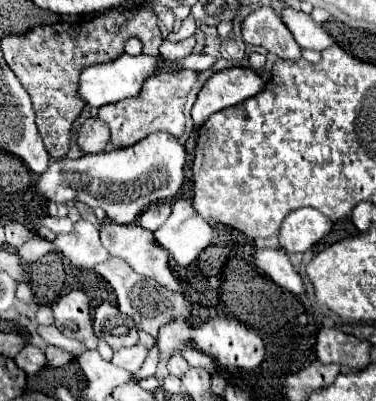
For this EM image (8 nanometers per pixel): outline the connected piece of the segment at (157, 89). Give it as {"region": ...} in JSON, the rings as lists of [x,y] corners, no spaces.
{"region":[[[157,68],[157,72],[145,80],[139,96],[101,106],[97,112],[97,118],[103,120],[105,124],[109,124],[111,146],[113,148],[127,148],[127,146],[133,146],[155,132],[169,132],[175,138],[181,138],[185,132],[185,114],[183,114],[185,98],[195,82],[197,82],[197,74],[193,70],[169,72],[165,68]]]}

